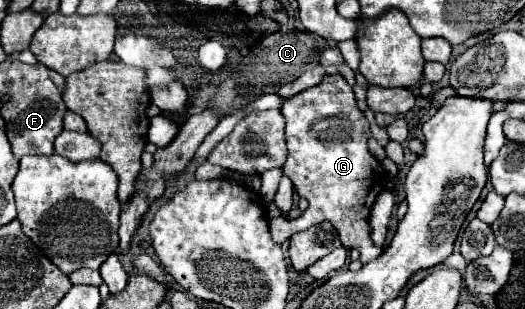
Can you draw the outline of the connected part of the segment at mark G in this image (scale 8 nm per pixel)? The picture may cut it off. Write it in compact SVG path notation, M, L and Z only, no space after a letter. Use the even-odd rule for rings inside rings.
M326 75L318 87L284 99L282 115L286 117L288 145L288 159L282 171L294 183L296 193L306 197L310 205L298 219L289 220L283 215L271 219L272 239L284 243L302 229L320 221L332 221L340 233L342 245L360 249L362 263L378 259L382 249L376 247L368 235L368 217L374 199L382 193L382 185L386 187L388 173L366 147L368 121L356 107L352 87L342 75Z

